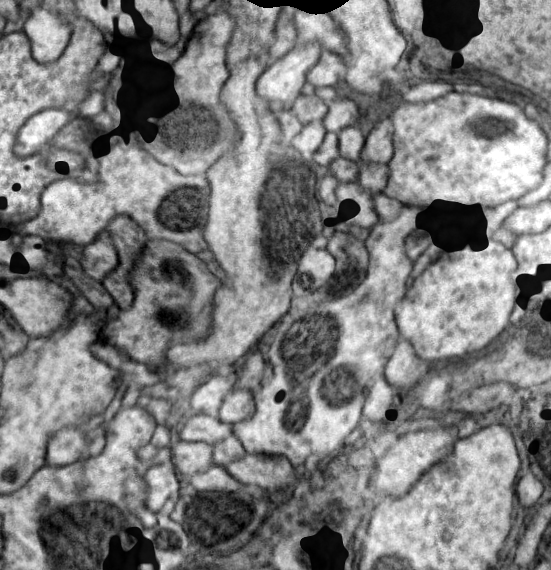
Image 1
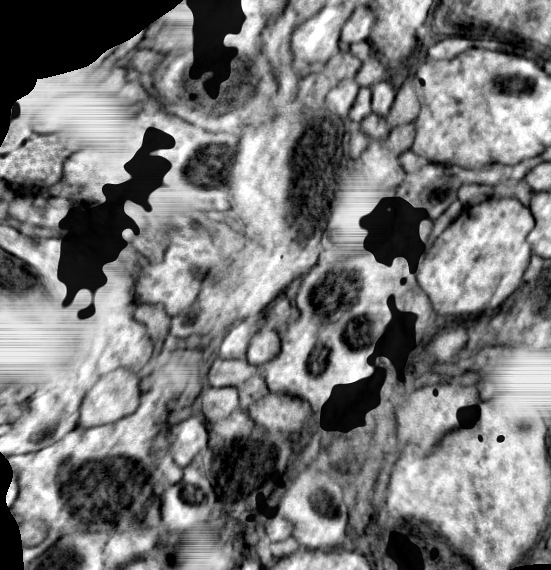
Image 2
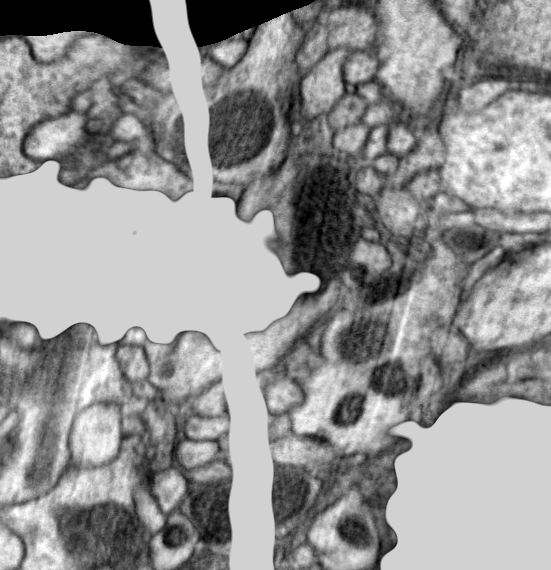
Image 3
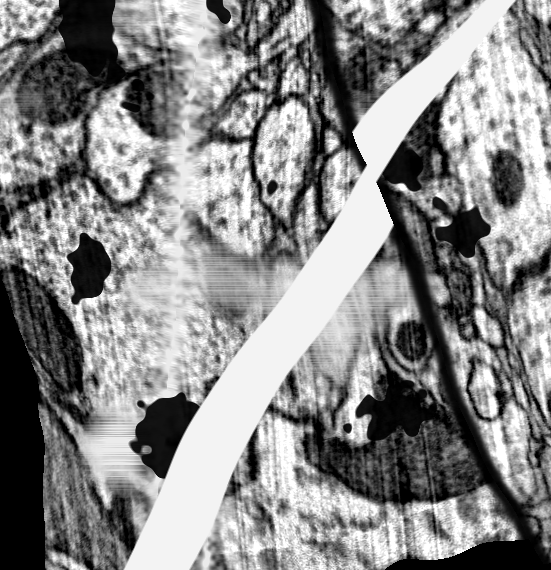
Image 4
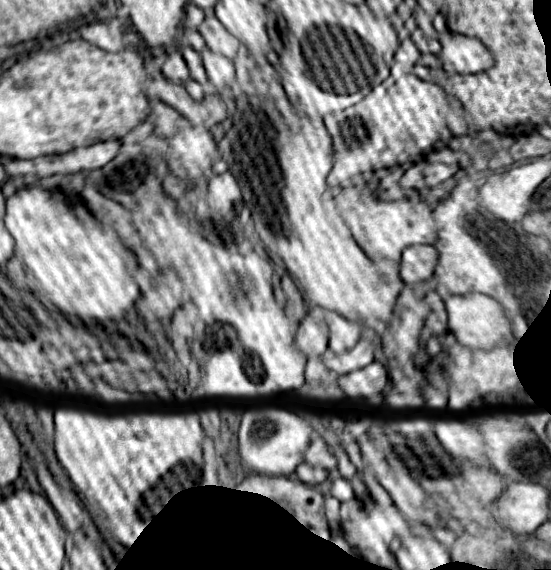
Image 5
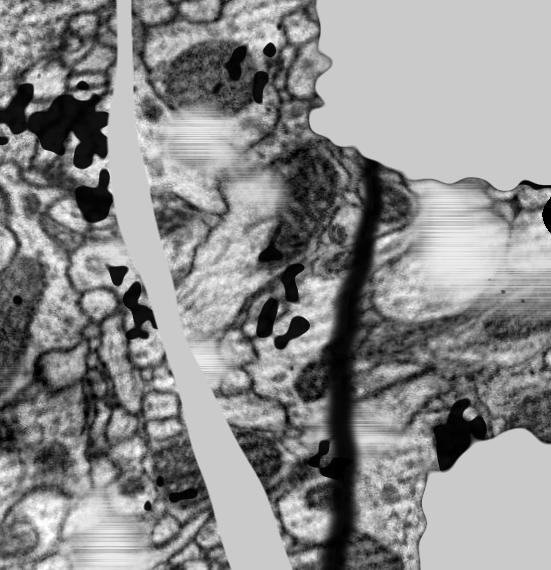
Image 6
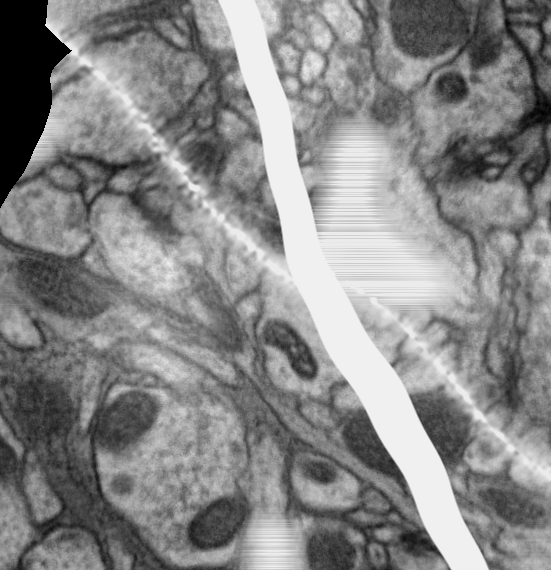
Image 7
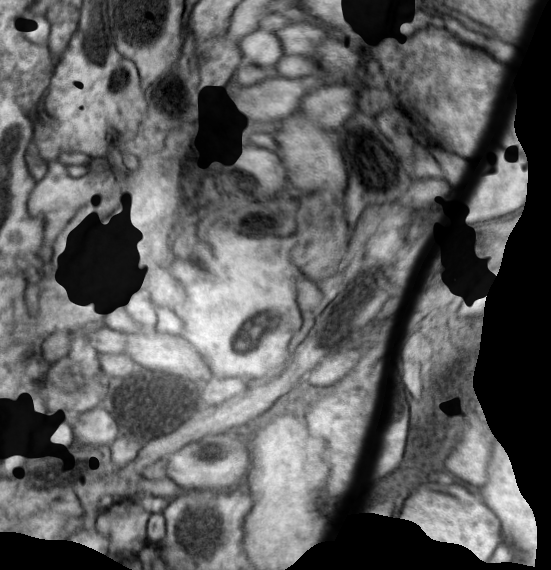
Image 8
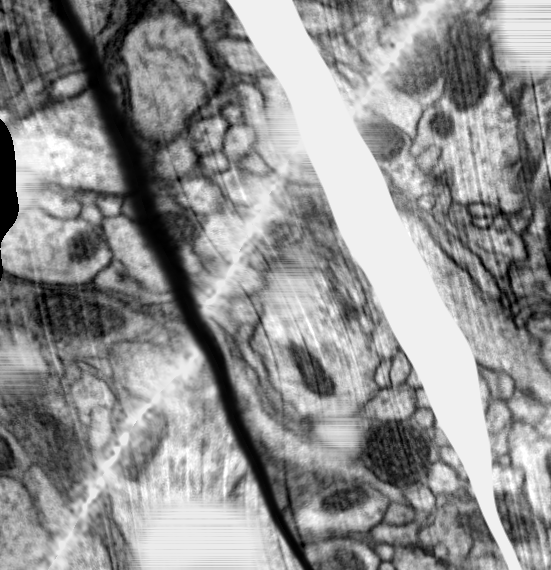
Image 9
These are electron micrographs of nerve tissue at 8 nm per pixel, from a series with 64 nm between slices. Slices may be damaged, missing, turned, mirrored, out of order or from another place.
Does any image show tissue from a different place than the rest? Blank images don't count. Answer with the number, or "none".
4

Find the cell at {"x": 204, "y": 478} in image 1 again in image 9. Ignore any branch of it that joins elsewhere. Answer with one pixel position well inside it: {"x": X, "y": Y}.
{"x": 425, "y": 418}

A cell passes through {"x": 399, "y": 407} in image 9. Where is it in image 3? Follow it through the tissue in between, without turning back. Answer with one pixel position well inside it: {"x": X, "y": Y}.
{"x": 304, "y": 452}

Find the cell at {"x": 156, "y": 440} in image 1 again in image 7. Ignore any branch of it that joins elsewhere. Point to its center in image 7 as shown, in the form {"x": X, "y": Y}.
{"x": 484, "y": 388}

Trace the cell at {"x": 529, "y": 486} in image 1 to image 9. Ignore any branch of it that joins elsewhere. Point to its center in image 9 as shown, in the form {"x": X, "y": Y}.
{"x": 102, "y": 420}

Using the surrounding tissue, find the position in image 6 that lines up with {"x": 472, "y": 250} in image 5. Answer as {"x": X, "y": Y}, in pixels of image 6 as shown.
{"x": 44, "y": 305}

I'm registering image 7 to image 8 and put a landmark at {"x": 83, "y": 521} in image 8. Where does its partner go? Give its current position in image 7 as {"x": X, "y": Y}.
{"x": 495, "y": 554}

